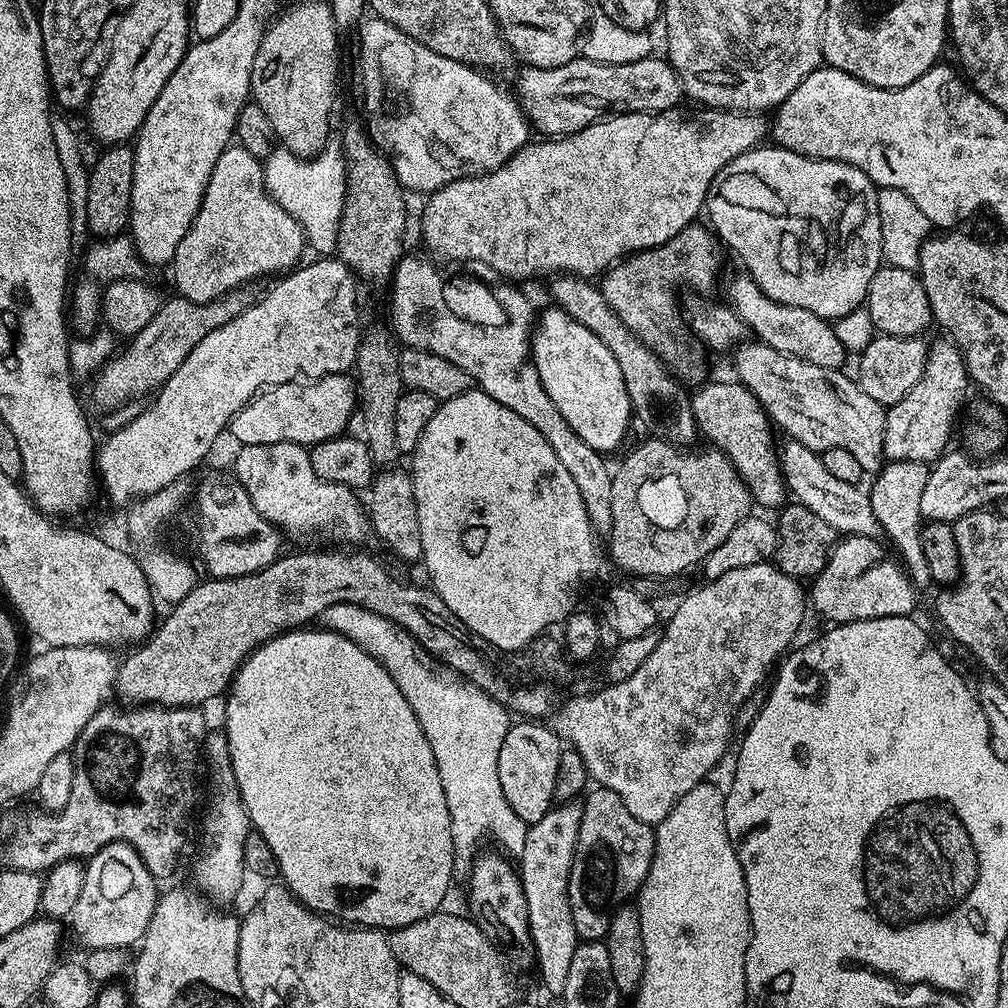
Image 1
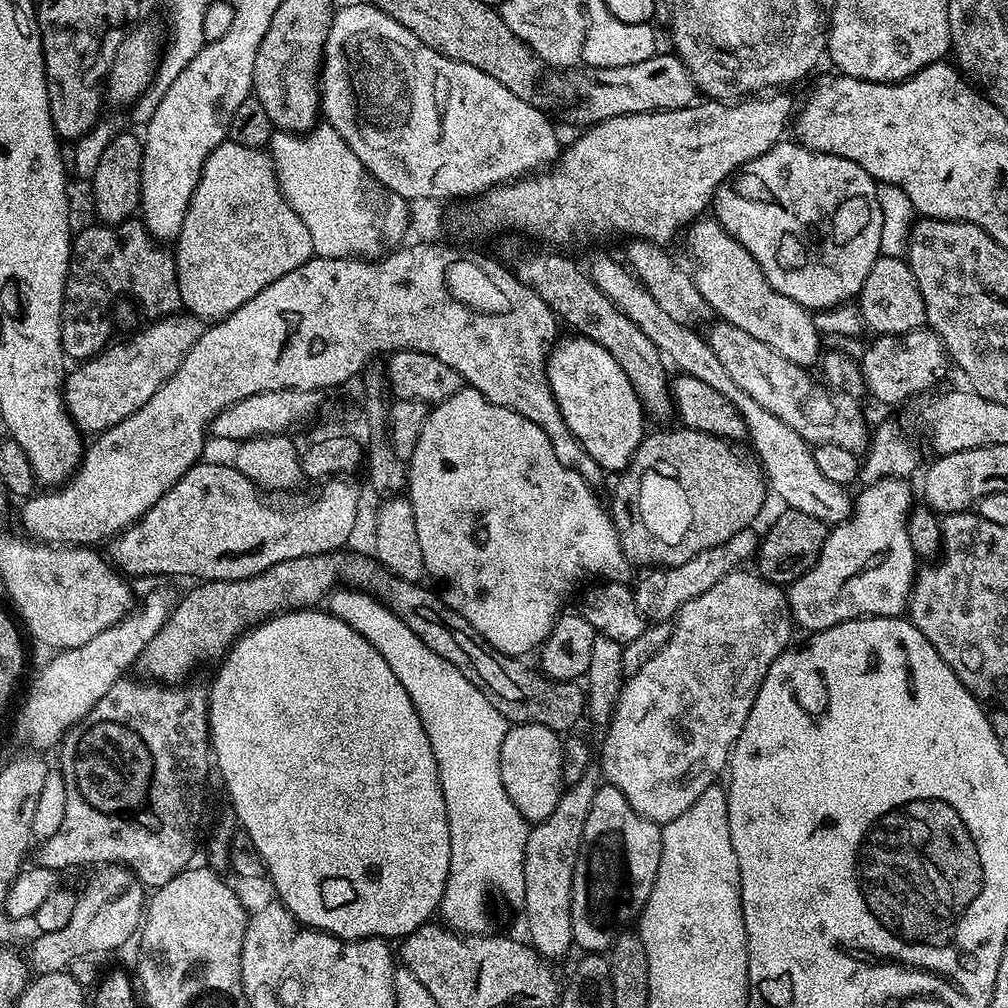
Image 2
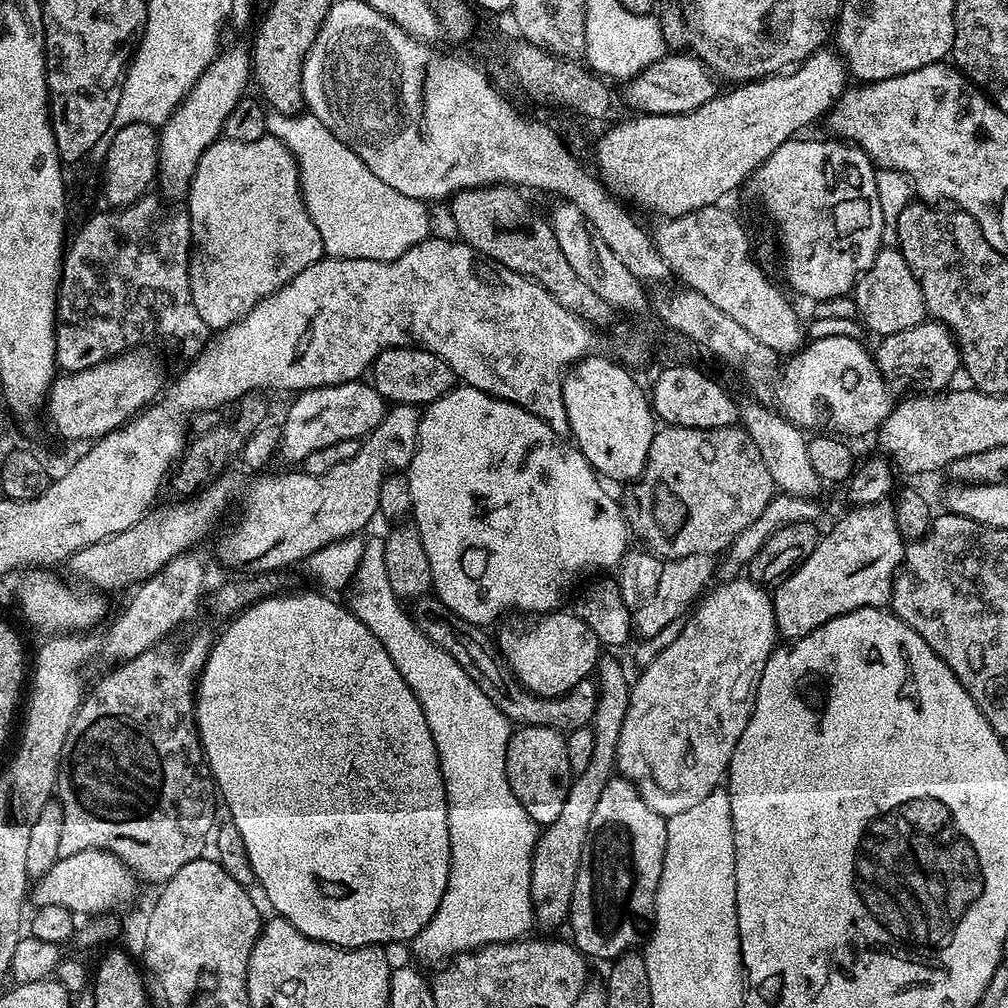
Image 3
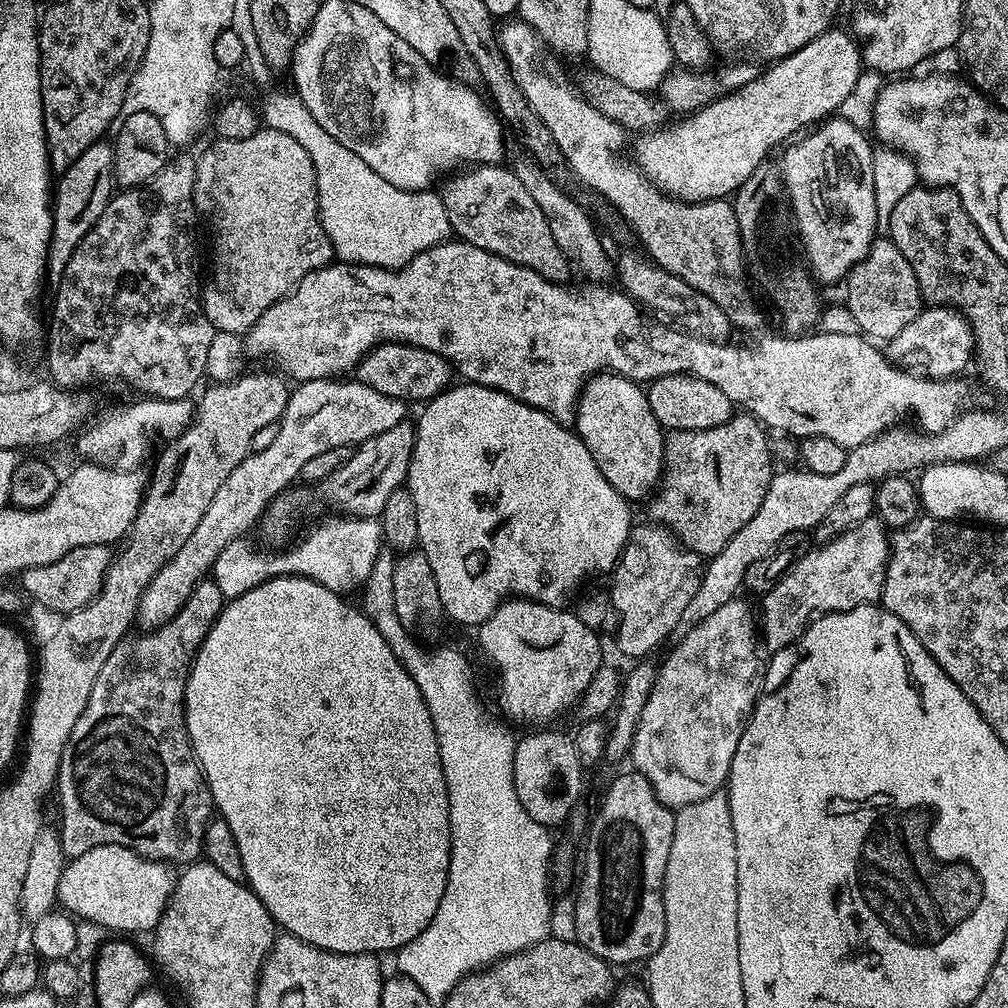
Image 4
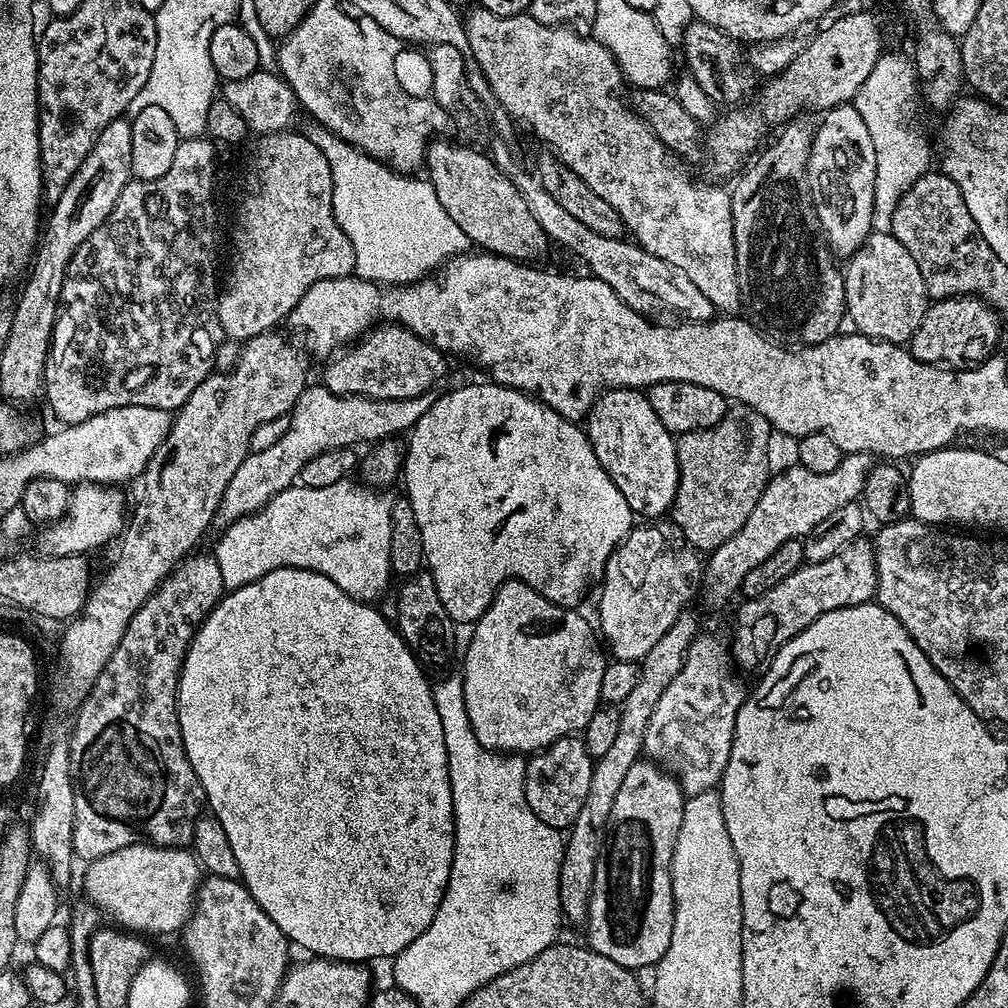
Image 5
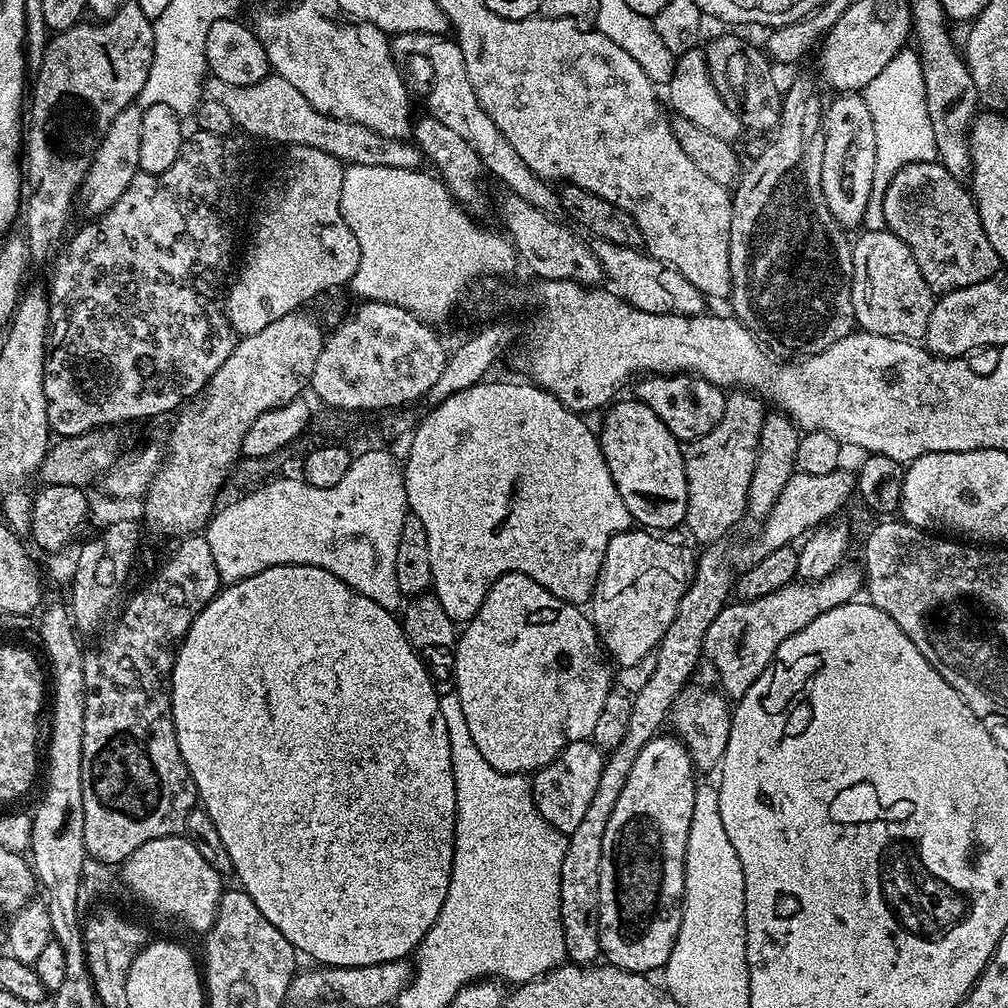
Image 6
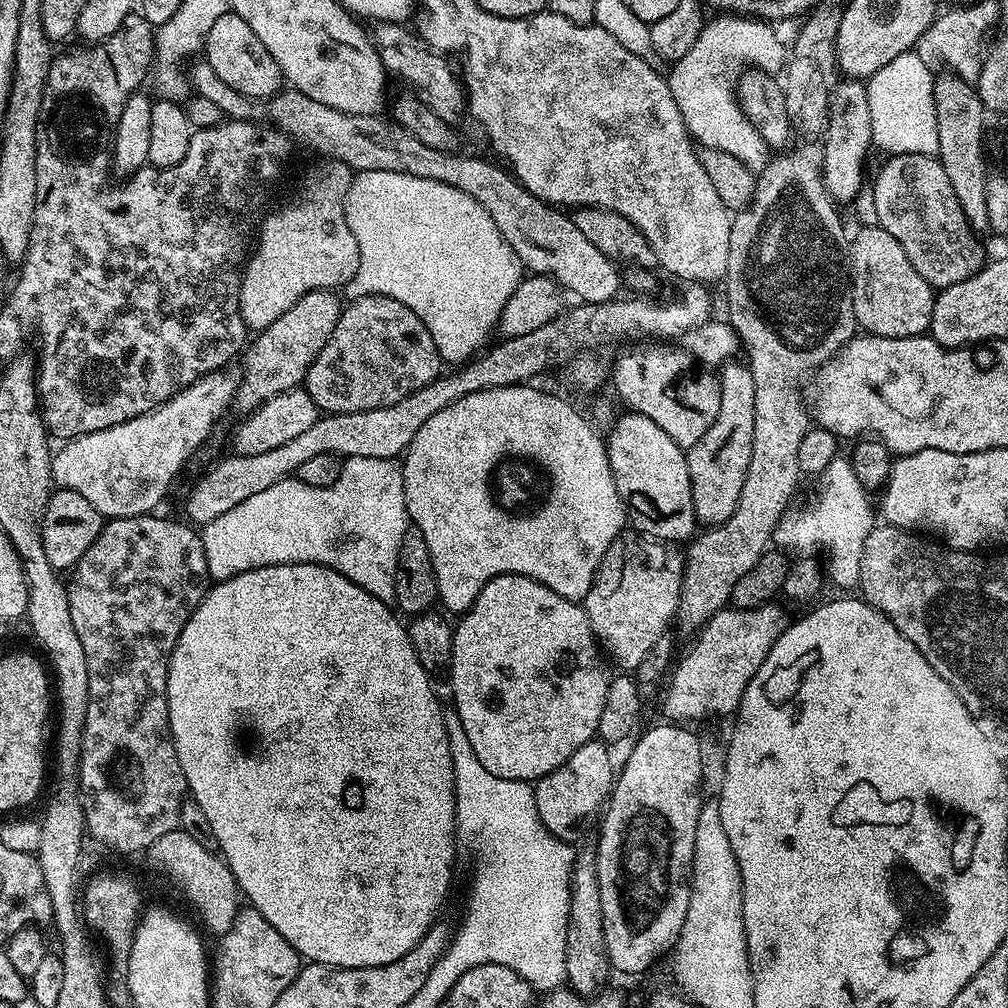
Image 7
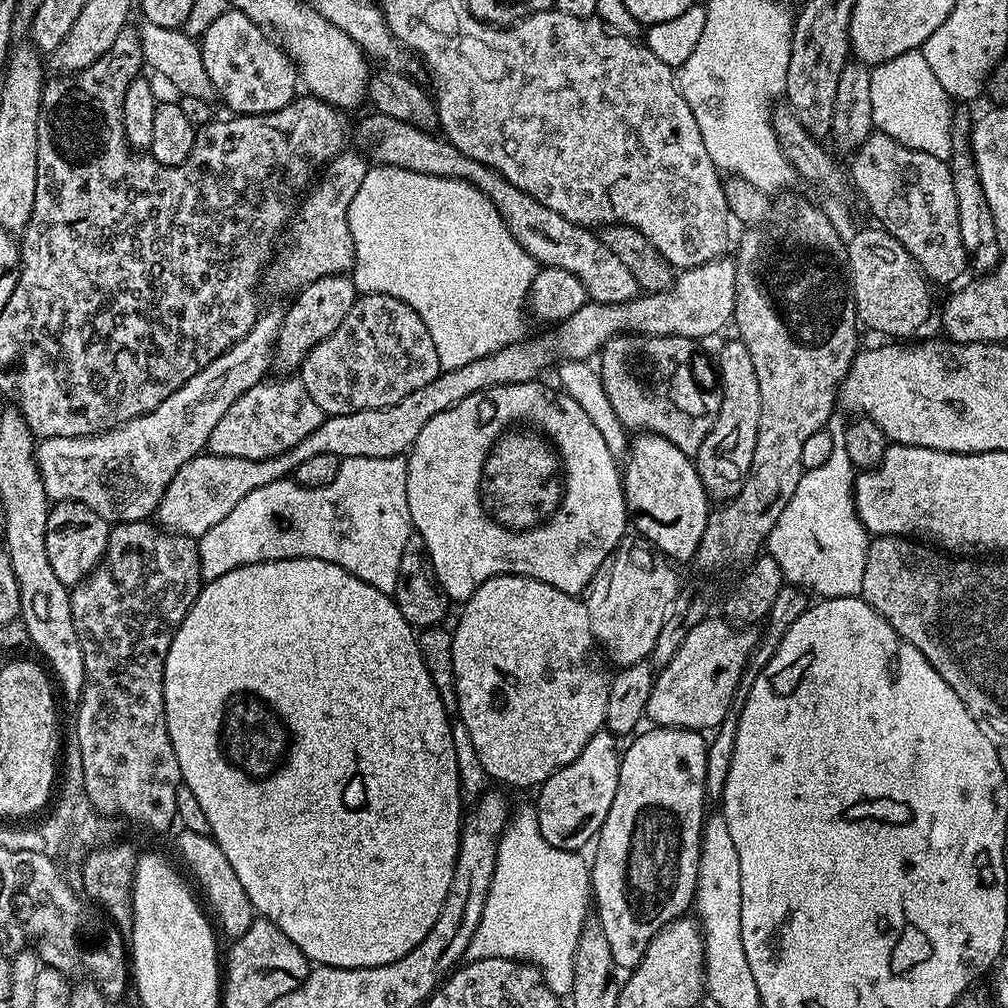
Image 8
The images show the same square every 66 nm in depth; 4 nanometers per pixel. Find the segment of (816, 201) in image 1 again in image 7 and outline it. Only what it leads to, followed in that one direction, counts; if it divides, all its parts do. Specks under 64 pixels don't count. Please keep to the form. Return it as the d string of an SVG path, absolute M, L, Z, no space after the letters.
M844 78L832 90L828 133L824 139L824 184L833 201L855 201L864 184L864 159L873 147L868 86L856 78Z

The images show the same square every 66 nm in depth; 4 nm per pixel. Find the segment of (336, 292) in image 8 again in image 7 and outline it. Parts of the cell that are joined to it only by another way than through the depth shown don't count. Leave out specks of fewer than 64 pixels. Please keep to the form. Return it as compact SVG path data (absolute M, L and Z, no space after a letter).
M326 288L313 290L298 298L298 302L294 302L294 306L290 306L278 322L270 322L270 326L257 335L260 337L253 344L251 341L246 352L248 373L242 376L236 390L237 405L251 410L278 394L303 385L314 358L318 358L322 346L326 346L330 334L334 334L334 326L342 311L342 303L336 296L339 295L335 291Z

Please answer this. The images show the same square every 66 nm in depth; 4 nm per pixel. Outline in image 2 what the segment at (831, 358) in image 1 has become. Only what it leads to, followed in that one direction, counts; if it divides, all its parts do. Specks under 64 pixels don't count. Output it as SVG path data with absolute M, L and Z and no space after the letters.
M700 218L687 229L688 252L692 255L692 281L698 286L698 294L706 298L717 317L723 318L738 330L746 330L758 338L758 342L766 342L782 358L786 358L799 368L811 369L812 363L819 361L820 340L822 333L814 326L812 312L798 302L786 298L786 294L778 294L770 282L762 274L758 262L728 232L725 232L714 218Z

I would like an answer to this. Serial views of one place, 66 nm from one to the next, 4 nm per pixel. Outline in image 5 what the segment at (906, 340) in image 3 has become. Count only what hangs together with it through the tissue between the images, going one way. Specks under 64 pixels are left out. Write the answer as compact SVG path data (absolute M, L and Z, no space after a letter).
M951 296L948 300L929 303L922 326L914 330L910 351L914 358L941 366L976 366L997 351L1002 321L989 304L979 296Z

